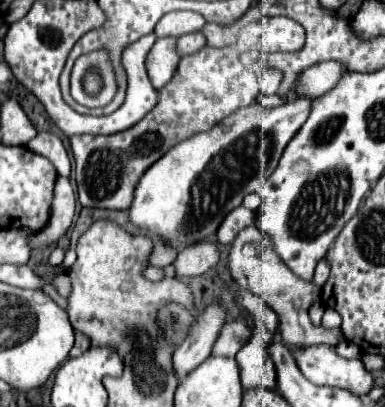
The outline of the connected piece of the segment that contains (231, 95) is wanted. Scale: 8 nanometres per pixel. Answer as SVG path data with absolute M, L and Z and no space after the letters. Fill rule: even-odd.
M262 17L260 21L244 27L240 31L238 43L228 45L222 49L212 49L212 47L202 47L198 53L188 55L180 61L172 81L160 89L160 103L154 105L154 109L134 127L114 133L114 135L76 135L72 137L72 153L76 161L76 181L78 181L78 197L84 207L102 207L102 209L128 209L132 199L134 199L134 189L138 185L138 179L144 175L144 171L158 161L164 153L172 149L172 145L208 131L216 125L216 121L224 119L238 107L250 105L256 101L258 95L258 81L256 75L265 68L269 68L264 59L268 59L268 54L272 53L296 53L281 51L298 51L304 45L304 29L288 19L288 17ZM243 53L253 53L248 58L242 58Z

